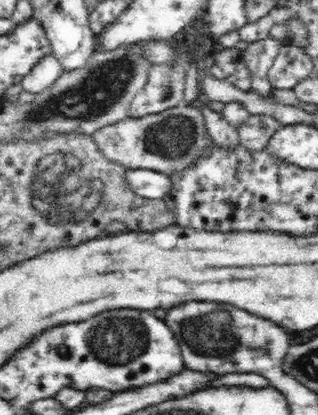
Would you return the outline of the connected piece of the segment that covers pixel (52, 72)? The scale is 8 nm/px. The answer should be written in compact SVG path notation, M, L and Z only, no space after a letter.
M50 54L41 58L30 69L30 72L21 80L22 90L33 95L48 88L65 70L58 59Z

